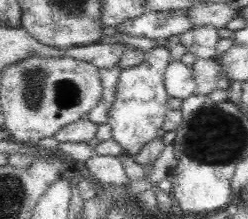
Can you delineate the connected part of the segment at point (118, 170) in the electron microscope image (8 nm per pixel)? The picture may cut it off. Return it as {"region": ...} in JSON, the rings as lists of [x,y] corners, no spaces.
{"region":[[[94,155],[86,162],[79,164],[87,178],[98,180],[101,184],[113,184],[128,187],[131,180],[126,177],[122,160],[118,156]]]}

